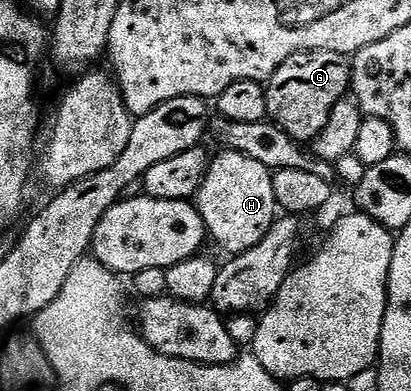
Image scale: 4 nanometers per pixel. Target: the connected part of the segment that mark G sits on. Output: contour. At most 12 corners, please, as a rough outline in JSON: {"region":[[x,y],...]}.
{"region":[[295,53],[266,82],[268,117],[311,143],[349,92],[343,53]]}

